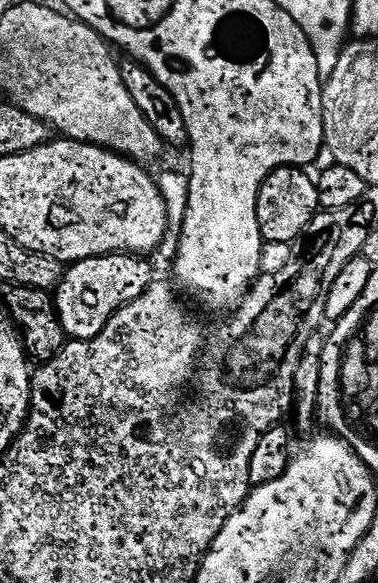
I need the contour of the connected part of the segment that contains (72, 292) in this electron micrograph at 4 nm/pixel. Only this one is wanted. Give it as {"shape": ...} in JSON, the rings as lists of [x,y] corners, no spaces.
{"shape":[[[118,253],[80,259],[72,264],[55,289],[57,316],[66,336],[70,340],[95,337],[119,308],[142,295],[155,279],[153,267],[147,260],[148,258],[132,253]]]}

